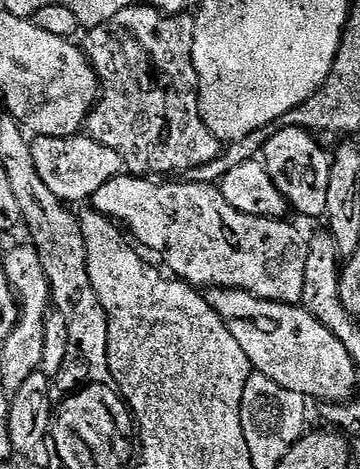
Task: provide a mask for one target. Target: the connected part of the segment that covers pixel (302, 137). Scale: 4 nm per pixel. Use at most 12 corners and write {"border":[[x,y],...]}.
{"border":[[274,130],[263,162],[294,212],[325,215],[333,160],[310,132]]}

